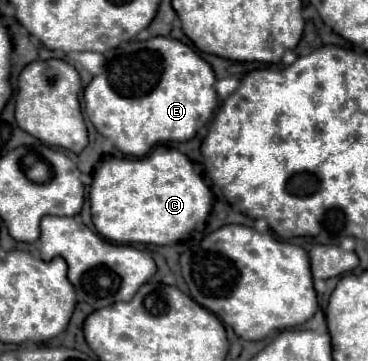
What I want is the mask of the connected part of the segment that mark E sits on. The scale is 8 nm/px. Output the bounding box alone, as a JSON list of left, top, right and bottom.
[85,37,217,157]

